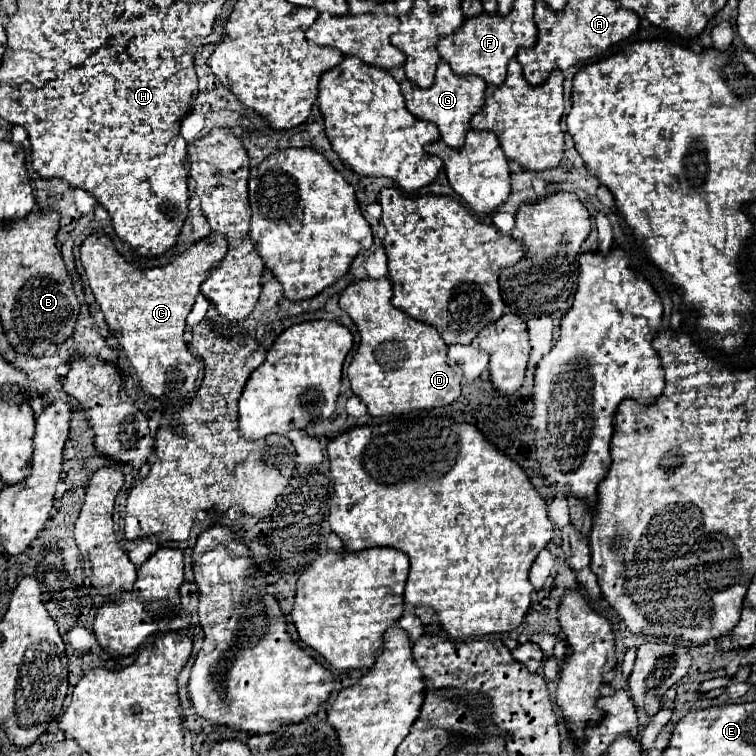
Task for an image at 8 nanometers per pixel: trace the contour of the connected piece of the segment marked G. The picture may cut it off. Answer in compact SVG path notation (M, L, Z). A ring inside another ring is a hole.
M440 60L436 70L436 82L428 90L422 90L408 80L402 82L402 94L406 98L408 112L424 122L436 124L442 140L454 150L460 150L464 146L466 134L470 130L470 116L474 116L474 112L480 112L484 108L484 90L486 90L484 80L480 80L478 76L466 76L466 78L456 76L444 60Z

